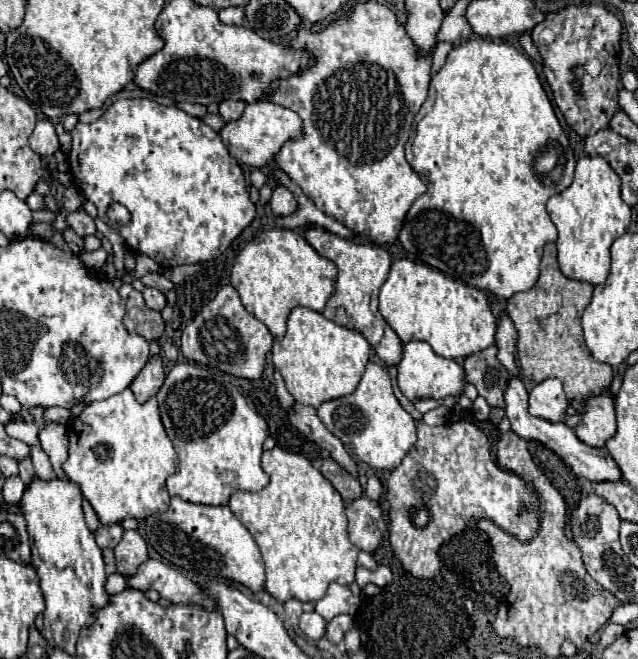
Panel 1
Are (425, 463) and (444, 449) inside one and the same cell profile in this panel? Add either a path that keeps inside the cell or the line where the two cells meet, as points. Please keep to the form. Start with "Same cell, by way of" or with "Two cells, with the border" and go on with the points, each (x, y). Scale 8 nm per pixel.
Same cell, by way of (429, 443)

